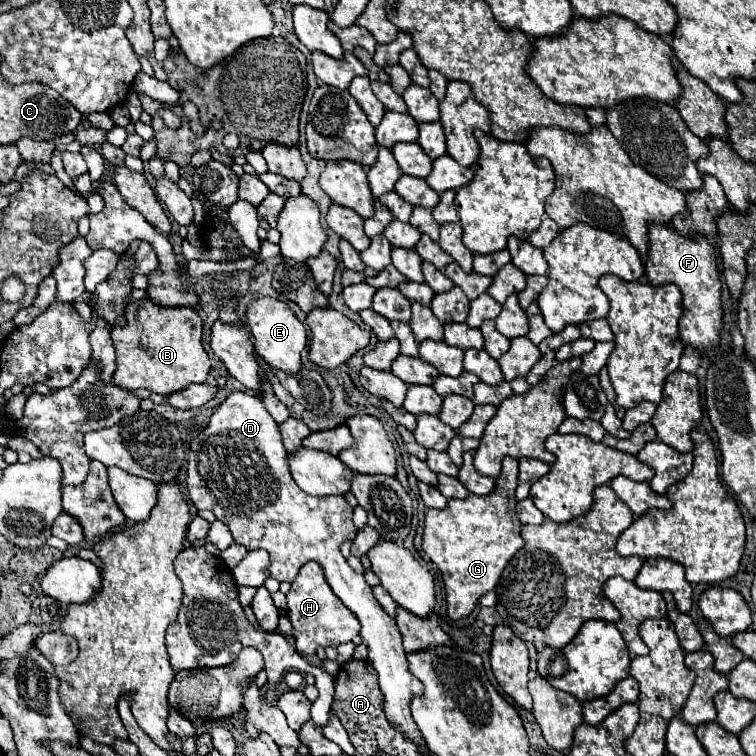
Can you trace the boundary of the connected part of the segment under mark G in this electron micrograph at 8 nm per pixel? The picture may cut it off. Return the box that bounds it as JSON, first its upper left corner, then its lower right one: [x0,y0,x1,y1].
[423,458,523,620]

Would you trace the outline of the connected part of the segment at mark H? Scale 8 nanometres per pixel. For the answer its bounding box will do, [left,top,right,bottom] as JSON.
[287,562,359,656]

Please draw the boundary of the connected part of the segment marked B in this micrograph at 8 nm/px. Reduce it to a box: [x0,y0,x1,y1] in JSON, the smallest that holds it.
[111,300,211,394]

